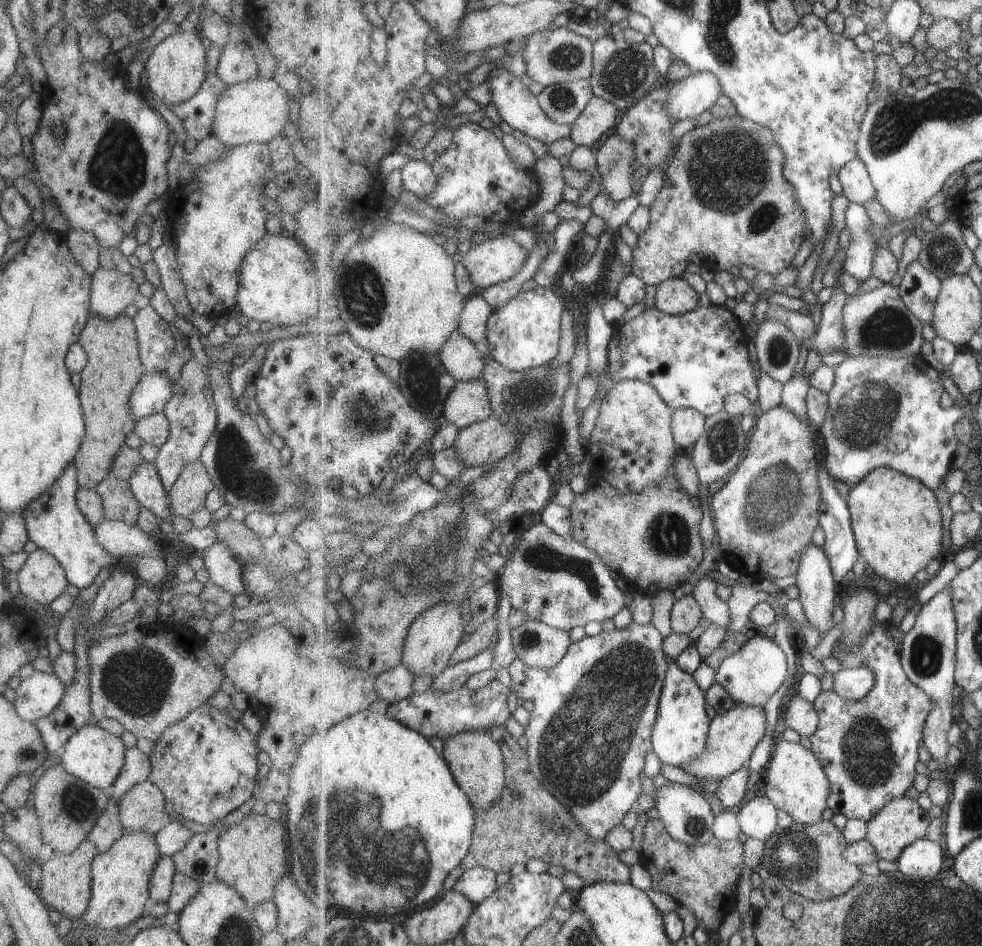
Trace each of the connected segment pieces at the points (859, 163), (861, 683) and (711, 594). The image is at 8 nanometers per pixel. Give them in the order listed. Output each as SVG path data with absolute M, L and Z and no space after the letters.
M859 158L848 162L839 172L842 192L850 203L864 205L871 199L878 199L868 166Z
M863 665L844 666L834 675L834 691L847 700L861 700L872 691L876 674Z
M709 573L695 584L692 593L702 608L705 619L727 628L732 614L728 602L724 602L717 596L717 585L715 578Z

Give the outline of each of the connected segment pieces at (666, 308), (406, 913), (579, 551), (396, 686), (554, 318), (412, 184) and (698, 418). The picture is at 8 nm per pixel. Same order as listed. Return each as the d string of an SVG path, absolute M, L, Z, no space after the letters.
M673 277L657 287L655 306L670 315L684 315L699 307L697 292L684 277Z
M368 709L366 711L363 711L362 713L352 716L351 718L345 719L343 722L337 723L327 732L319 731L318 733L312 733L303 738L299 738L296 759L293 763L293 766L290 768L288 793L283 800L282 807L284 810L282 822L284 823L283 826L286 826L286 828L288 829L288 835L293 836L294 834L297 834L297 830L299 830L299 844L297 844L297 846L299 846L299 856L301 856L301 864L303 864L303 870L299 868L299 864L297 864L297 866L292 866L292 864L290 864L290 866L288 867L288 873L296 882L298 888L301 889L301 892L305 894L305 896L314 905L318 905L320 908L323 908L325 905L327 905L331 909L332 913L338 913L339 908L343 908L343 906L349 906L349 908L353 908L353 912L349 913L374 914L375 916L387 916L387 914L393 914L393 918L409 918L410 916L413 916L414 910L417 910L419 906L425 906L425 904L427 904L429 900L435 900L435 896L439 896L439 894L441 894L441 891L443 891L443 888L445 888L445 878L449 876L449 872L451 872L451 870L453 870L455 866L459 866L463 858L467 856L467 853L471 848L475 832L474 828L476 821L476 810L472 805L472 802L469 800L468 794L465 794L465 791L461 790L461 787L458 785L458 782L453 776L451 767L446 761L444 755L439 754L439 752L437 752L437 750L435 750L435 748L431 746L431 742L429 742L429 739L424 734L421 734L416 730L410 729L407 725L404 725L399 721L393 720L391 717L387 716L387 714L377 714L374 712L370 712Z
M542 520L523 532L516 549L507 557L505 565L500 570L498 579L501 588L509 593L514 608L528 613L531 620L549 623L563 630L571 630L575 626L583 627L591 620L611 620L629 603L629 593L621 591L615 584L613 572L595 551L573 537L564 537L555 532Z
M400 664L376 678L376 689L380 699L389 704L398 703L400 700L413 694L413 682L415 675L407 668L406 664Z
M535 287L519 293L489 317L487 334L492 358L512 371L547 365L559 354L561 314L568 307L555 288Z
M411 159L400 170L402 186L417 197L429 197L438 187L438 174L424 159Z
M693 407L674 409L672 427L679 448L689 452L704 433L707 416Z

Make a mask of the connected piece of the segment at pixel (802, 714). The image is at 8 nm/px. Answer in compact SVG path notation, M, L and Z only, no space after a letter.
M795 695L788 698L784 720L786 726L796 731L800 736L810 737L818 729L820 716L814 703L809 703L799 695Z

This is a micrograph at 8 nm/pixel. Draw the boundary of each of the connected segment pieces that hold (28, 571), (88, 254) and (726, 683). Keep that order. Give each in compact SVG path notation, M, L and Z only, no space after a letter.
M43 549L28 553L24 563L13 576L21 593L31 601L48 605L54 598L66 592L68 582L65 571L56 558Z
M69 229L64 237L68 242L68 249L72 257L91 276L94 270L99 267L98 252L100 246L98 240L91 233L75 229Z
M757 632L741 647L741 650L726 658L716 671L717 683L722 684L737 702L741 702L745 706L765 707L787 678L787 656L777 642L763 636L761 632Z

